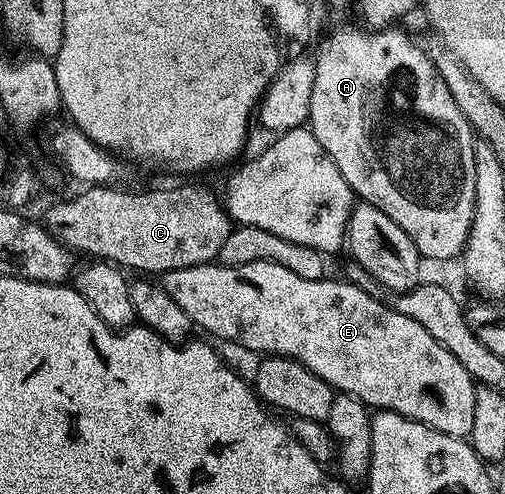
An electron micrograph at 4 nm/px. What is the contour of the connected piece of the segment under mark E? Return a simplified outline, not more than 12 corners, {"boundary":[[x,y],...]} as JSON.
{"boundary":[[276,261],[161,277],[192,326],[470,438],[476,382],[421,323]]}

